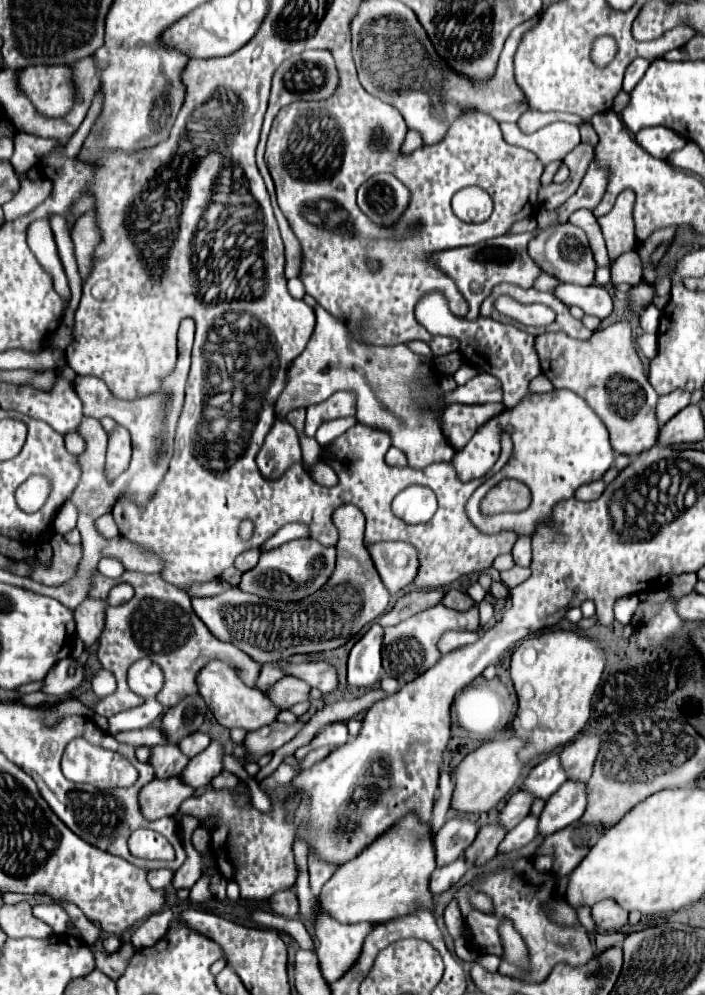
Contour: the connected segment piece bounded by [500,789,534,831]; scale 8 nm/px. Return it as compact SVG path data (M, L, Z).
M522 789L516 791L500 813L500 823L504 825L504 829L510 831L512 827L516 827L530 813L532 803L534 803L534 795L530 795L530 791L522 791Z

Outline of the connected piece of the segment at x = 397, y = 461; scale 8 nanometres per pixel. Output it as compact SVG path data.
M390 447L388 453L386 453L386 463L388 465L396 465L396 467L404 467L406 465L406 455L402 451Z

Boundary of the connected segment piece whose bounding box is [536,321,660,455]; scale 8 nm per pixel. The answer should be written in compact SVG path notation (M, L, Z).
M630 321L598 329L586 341L572 339L566 333L544 333L536 337L536 351L542 363L542 373L552 385L556 389L578 393L598 413L610 433L610 443L616 453L638 455L658 443L660 423L656 419L656 403L660 395L642 371Z

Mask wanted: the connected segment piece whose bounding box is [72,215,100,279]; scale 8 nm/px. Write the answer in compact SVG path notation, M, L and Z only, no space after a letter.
M82 215L76 225L72 227L72 239L74 239L74 251L76 251L76 259L78 259L78 267L80 267L80 275L82 279L88 275L90 271L90 257L92 251L96 247L96 241L100 241L98 237L98 229L94 229L94 215Z

